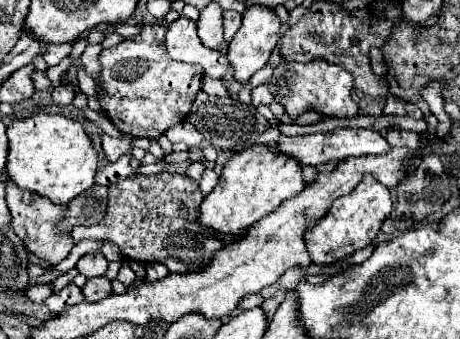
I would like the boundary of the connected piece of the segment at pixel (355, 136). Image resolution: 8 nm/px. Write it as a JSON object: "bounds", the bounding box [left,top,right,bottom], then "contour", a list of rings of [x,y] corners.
{"bounds":[277,128,389,166],"contour":[[[345,128],[345,130],[333,130],[333,132],[325,132],[325,134],[309,134],[309,136],[281,136],[277,142],[277,150],[295,156],[301,164],[311,164],[311,166],[321,166],[327,162],[337,162],[337,160],[345,160],[351,156],[367,156],[367,154],[383,154],[387,152],[389,142],[385,140],[385,136],[381,136],[381,132],[375,130],[353,130],[353,128]]]}

